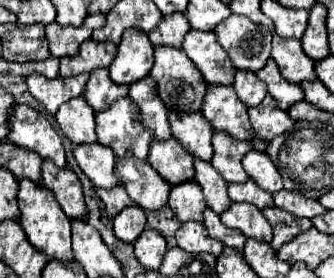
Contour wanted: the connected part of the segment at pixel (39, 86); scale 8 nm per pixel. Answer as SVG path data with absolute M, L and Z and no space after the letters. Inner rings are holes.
M83 72L83 74L77 74L73 78L45 78L43 74L31 74L27 78L27 86L29 86L29 92L35 100L39 100L49 114L55 114L57 108L67 102L69 98L75 98L75 96L81 96L83 90L85 90L85 84L89 80L89 74Z

